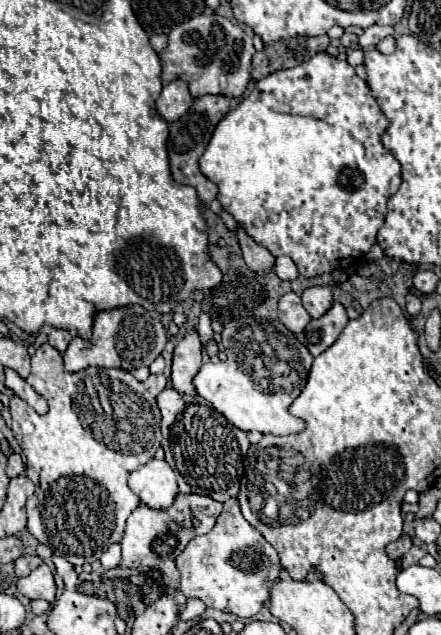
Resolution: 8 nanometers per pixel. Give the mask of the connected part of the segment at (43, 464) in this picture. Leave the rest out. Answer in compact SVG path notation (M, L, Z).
M43 343L31 357L31 375L25 379L41 397L49 403L49 413L35 413L23 399L11 399L11 429L25 453L25 465L29 477L39 477L39 489L43 491L43 511L29 517L29 533L43 545L51 547L55 555L67 559L71 565L83 565L97 561L105 549L119 543L123 537L127 517L137 509L139 497L129 489L127 477L133 469L153 459L161 445L161 413L157 407L157 395L165 389L165 375L149 375L147 381L137 381L123 369L83 369L79 373L63 371L63 357L49 343Z

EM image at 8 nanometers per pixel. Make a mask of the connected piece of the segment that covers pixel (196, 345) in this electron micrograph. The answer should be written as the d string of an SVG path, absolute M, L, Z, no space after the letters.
M195 331L187 333L175 347L173 355L173 373L171 373L171 383L173 387L183 393L183 395L195 395L195 385L193 377L201 369L201 343Z

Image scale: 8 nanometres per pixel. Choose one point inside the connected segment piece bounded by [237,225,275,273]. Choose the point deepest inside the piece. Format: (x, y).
(258, 259)

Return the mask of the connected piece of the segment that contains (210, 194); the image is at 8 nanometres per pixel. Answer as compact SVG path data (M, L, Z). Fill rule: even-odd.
M207 95L207 97L197 97L191 109L177 121L171 123L171 133L169 133L169 159L171 159L171 173L177 183L191 185L197 189L197 195L201 201L211 201L217 195L217 185L211 183L199 169L199 157L203 155L213 129L217 123L229 113L229 97L223 95Z

